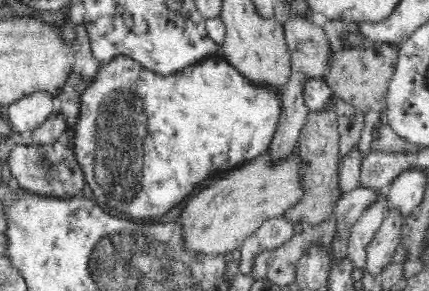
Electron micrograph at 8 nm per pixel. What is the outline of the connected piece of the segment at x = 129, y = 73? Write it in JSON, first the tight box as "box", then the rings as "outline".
{"box":[73,56,283,219],"outline":[[[220,56],[185,67],[182,72],[170,76],[152,74],[137,65],[136,62],[128,60],[127,57],[116,57],[115,61],[100,66],[100,69],[90,77],[90,81],[86,84],[76,150],[73,153],[82,168],[88,187],[93,191],[98,206],[101,208],[110,207],[110,210],[114,209],[118,213],[126,213],[130,217],[142,217],[142,219],[144,217],[158,217],[189,197],[190,193],[197,191],[199,184],[202,186],[202,182],[206,182],[206,179],[214,178],[218,171],[236,170],[237,167],[263,155],[276,132],[283,104],[283,89],[279,85],[255,81],[242,74],[238,69],[235,69],[234,65]]]}

